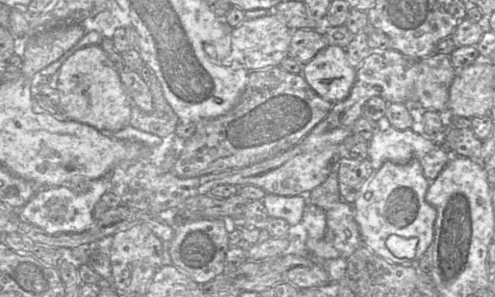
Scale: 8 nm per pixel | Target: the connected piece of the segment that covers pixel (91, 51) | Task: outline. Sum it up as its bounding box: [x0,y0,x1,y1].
[56,46,132,132]

